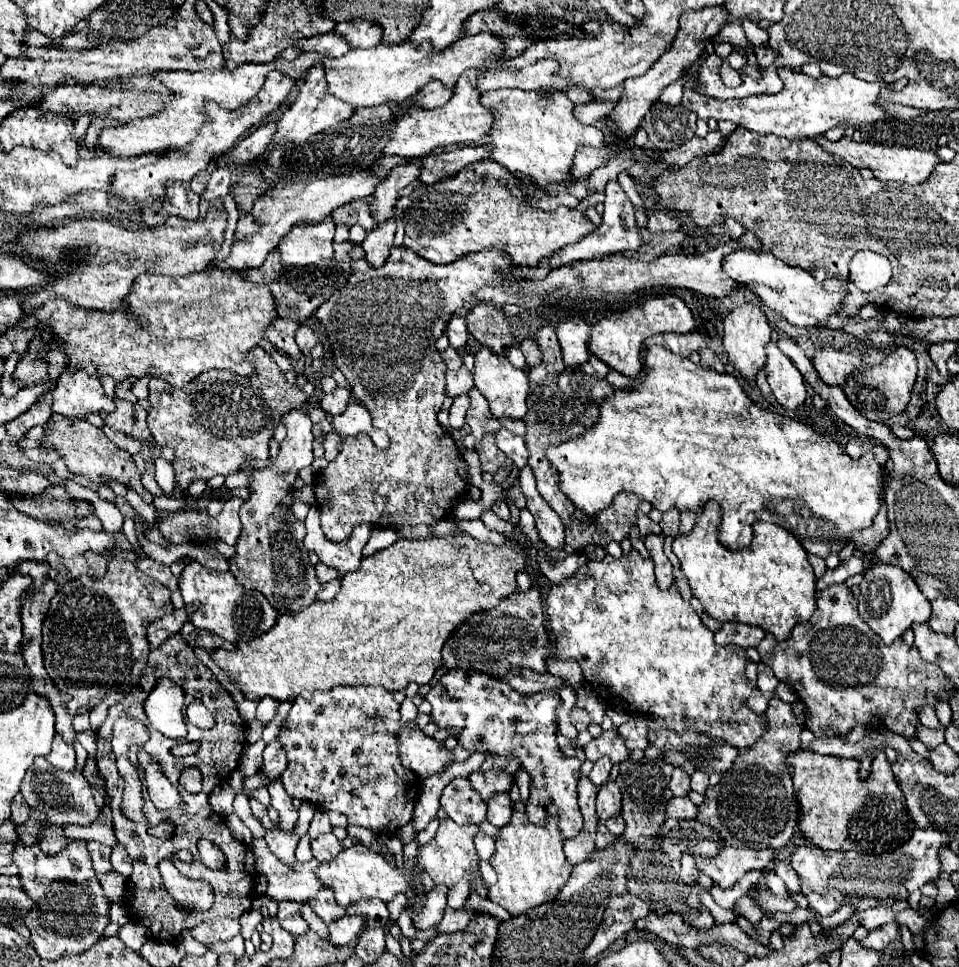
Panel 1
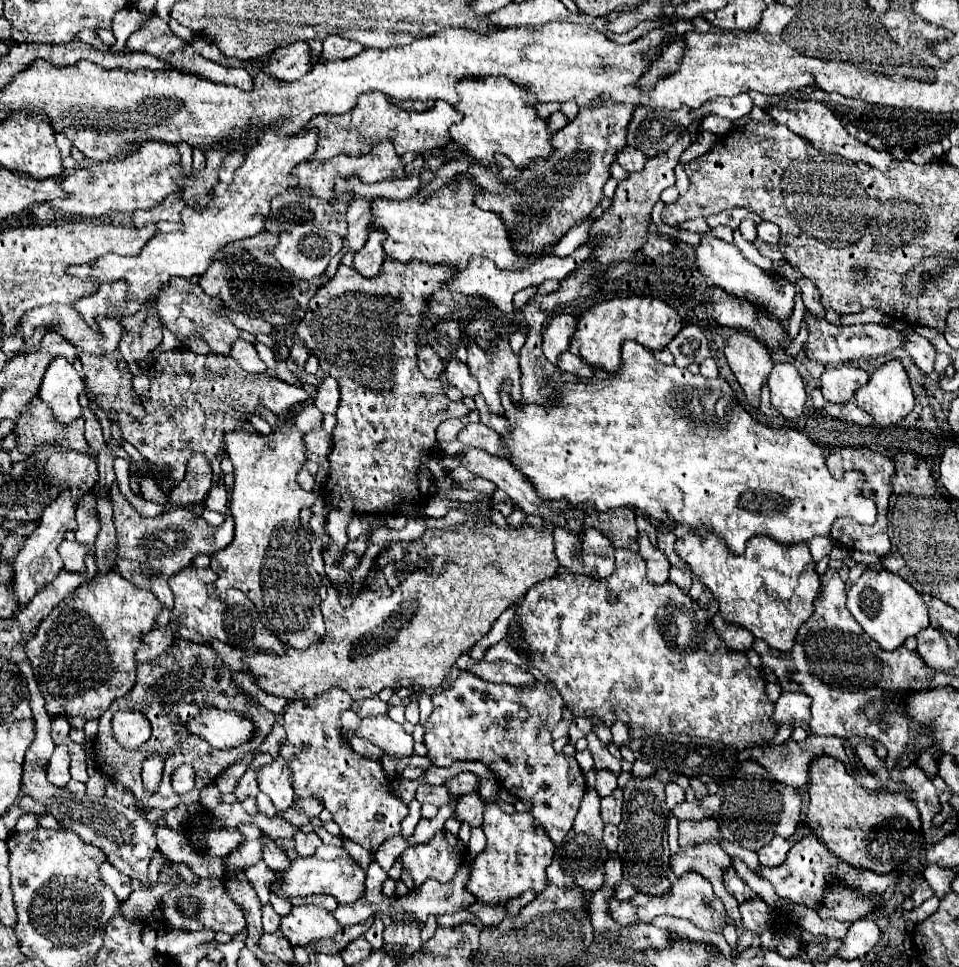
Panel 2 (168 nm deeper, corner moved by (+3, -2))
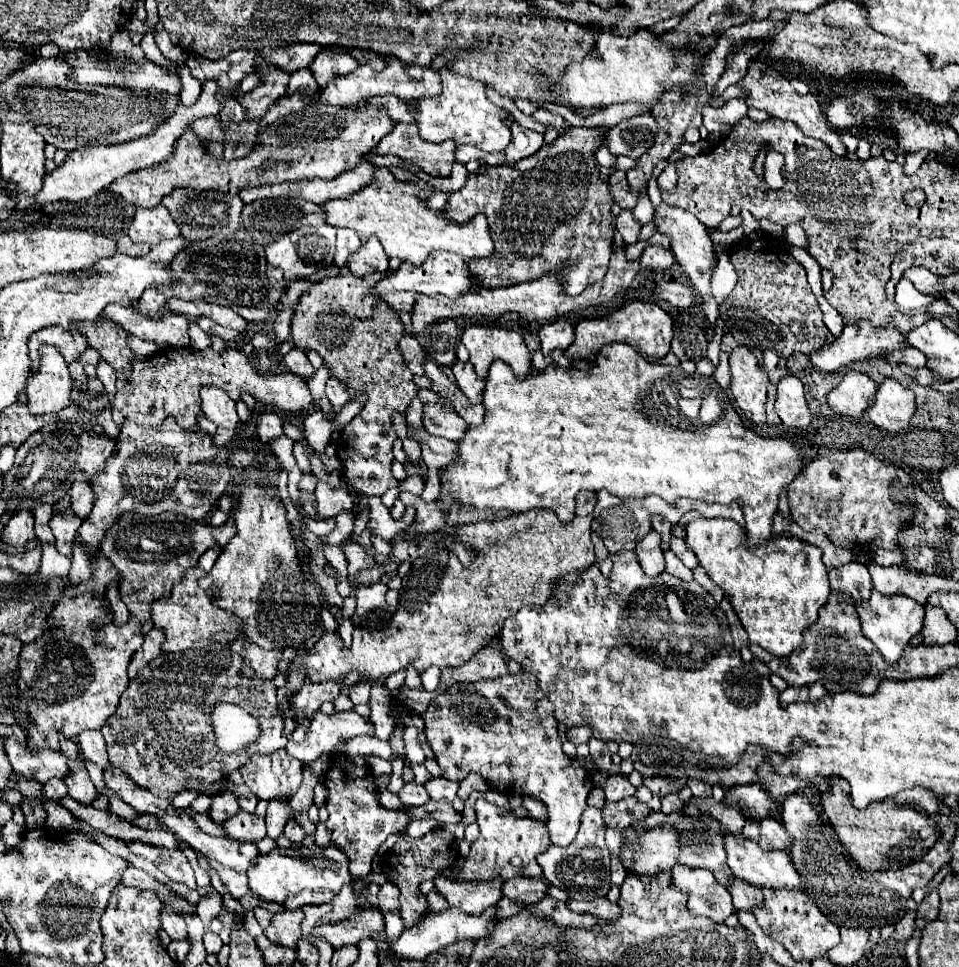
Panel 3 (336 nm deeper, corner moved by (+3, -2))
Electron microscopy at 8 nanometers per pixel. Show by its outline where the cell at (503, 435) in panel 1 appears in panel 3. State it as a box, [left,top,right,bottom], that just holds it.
[424,404,468,442]

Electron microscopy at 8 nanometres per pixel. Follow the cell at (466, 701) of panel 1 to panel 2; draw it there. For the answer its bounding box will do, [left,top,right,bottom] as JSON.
[424,670,586,844]

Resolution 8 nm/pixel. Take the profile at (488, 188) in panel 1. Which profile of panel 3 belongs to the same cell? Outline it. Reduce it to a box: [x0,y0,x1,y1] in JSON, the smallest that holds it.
[322,168,494,266]

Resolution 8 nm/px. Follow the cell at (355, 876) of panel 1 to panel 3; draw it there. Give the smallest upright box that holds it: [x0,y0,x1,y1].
[248,846,352,904]

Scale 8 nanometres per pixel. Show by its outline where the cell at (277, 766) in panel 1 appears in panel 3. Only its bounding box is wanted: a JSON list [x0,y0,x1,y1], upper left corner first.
[208,792,240,824]

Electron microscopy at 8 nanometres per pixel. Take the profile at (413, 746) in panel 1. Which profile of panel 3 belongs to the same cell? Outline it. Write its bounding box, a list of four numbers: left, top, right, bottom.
[286,712,374,764]

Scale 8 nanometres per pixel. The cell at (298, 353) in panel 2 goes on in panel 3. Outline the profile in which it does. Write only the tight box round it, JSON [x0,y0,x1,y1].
[284,348,314,378]

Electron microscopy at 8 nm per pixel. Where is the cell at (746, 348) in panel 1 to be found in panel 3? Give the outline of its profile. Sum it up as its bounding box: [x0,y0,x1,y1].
[730,346,768,424]

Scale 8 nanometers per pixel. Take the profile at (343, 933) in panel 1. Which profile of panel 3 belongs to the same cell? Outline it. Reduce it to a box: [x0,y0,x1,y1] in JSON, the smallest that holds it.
[264,910,304,950]

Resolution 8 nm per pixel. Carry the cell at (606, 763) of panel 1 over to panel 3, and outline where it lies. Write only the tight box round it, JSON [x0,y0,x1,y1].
[604,774,636,802]

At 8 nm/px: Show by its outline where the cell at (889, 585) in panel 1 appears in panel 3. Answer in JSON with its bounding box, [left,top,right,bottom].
[856,590,924,664]

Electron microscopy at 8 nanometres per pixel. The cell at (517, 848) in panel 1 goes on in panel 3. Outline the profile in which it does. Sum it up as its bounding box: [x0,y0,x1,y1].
[456,798,548,882]

